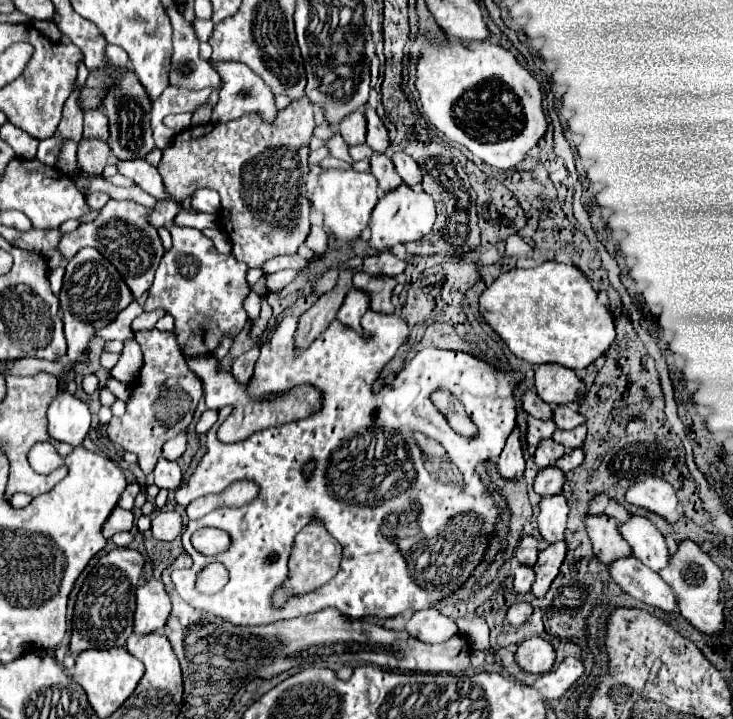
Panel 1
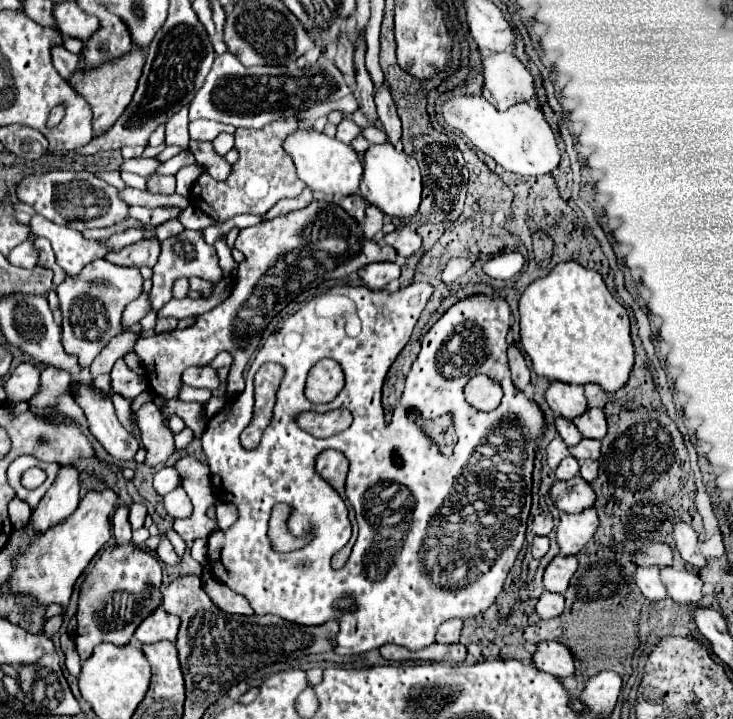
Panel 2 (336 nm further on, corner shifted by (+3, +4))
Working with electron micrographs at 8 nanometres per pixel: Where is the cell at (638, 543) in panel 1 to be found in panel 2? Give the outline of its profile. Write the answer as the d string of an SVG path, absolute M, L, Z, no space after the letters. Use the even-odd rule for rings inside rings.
M675 564L665 566L661 568L661 580L667 588L669 598L673 598L679 604L691 606L691 604L699 604L699 600L703 598L701 578L685 568L677 568Z

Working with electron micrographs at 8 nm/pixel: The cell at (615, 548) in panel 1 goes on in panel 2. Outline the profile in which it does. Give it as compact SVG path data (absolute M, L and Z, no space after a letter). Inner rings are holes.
M637 566L633 578L635 578L637 588L645 594L645 598L649 598L649 600L667 598L667 592L665 592L665 586L661 584L657 566Z

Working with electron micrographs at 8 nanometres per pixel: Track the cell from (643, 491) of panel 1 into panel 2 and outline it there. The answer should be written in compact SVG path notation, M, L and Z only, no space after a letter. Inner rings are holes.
M679 520L673 524L673 538L675 538L675 546L677 546L681 558L687 564L691 564L693 568L701 568L705 564L705 558L701 556L699 546L697 546L697 534L687 522Z

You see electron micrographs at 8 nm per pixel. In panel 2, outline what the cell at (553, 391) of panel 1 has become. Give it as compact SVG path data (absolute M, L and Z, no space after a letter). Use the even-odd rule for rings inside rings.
M551 382L551 386L545 392L545 400L557 416L563 416L563 418L569 418L569 420L581 416L587 410L583 386Z

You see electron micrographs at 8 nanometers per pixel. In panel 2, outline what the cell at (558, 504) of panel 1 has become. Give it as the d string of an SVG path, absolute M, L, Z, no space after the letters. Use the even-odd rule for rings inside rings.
M587 508L579 514L561 514L559 526L557 526L557 544L561 548L561 554L577 554L585 542L591 540L593 532L597 528L597 514L593 508Z

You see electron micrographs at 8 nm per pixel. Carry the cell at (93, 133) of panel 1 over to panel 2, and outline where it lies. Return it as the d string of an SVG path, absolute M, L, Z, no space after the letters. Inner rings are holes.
M57 46L53 50L53 66L61 74L61 78L65 78L65 80L71 80L71 76L75 72L83 70L79 54L73 54L73 52L65 50L65 46Z

